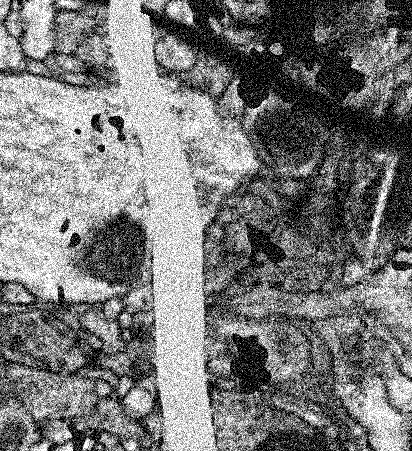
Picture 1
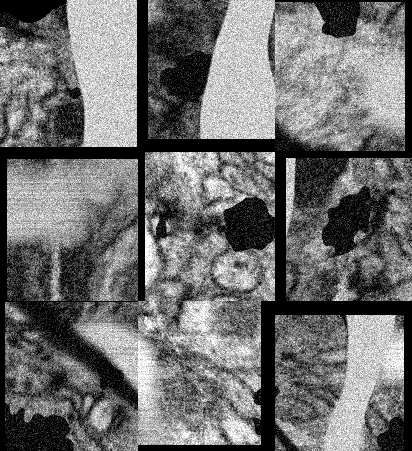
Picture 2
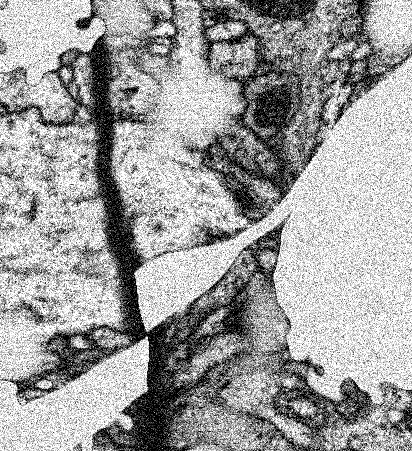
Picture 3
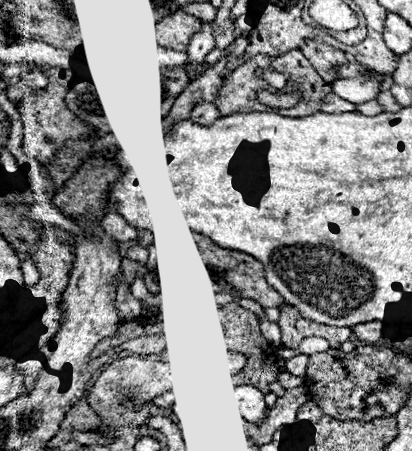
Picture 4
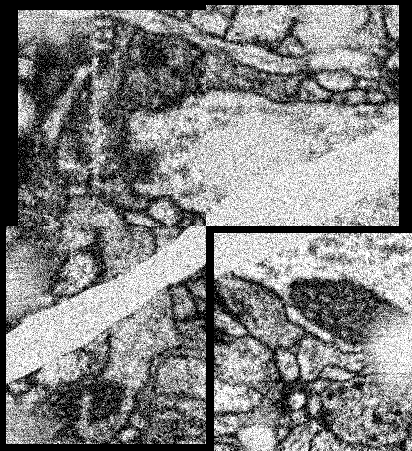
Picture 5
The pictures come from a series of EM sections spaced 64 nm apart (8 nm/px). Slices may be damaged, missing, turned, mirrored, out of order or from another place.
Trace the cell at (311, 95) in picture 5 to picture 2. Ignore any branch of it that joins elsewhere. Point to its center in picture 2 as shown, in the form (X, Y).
(172, 289)

